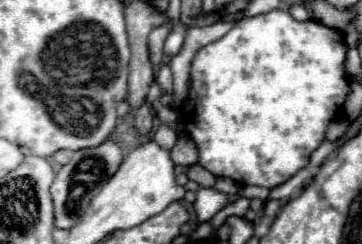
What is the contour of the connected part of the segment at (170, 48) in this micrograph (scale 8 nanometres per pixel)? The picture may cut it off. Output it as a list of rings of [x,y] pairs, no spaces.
[[[173,24],[171,26],[171,32],[165,40],[165,54],[167,56],[177,56],[179,54],[179,50],[183,48],[185,32],[187,32],[187,26],[183,26],[183,24]]]

